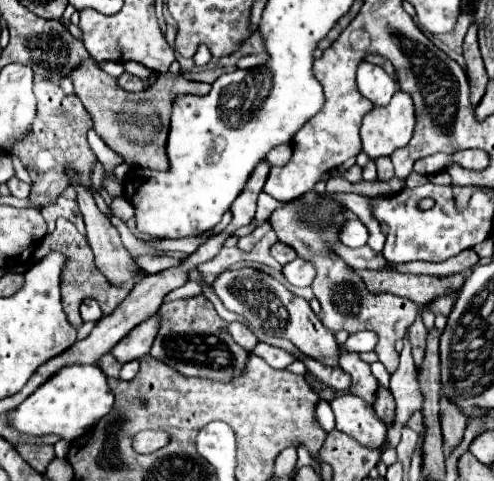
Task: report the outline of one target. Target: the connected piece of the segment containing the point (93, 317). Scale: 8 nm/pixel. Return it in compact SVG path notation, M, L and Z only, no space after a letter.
M85 299L81 303L83 321L97 321L97 319L101 319L101 315L103 315L103 311L101 311L101 307L99 307L99 303L95 299Z

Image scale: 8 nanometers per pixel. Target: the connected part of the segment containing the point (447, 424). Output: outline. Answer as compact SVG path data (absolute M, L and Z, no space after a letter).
M443 391L439 405L441 405L441 429L443 429L445 447L447 451L451 451L463 437L467 415L463 415L463 411L459 411L459 407L455 407L455 403L451 403Z

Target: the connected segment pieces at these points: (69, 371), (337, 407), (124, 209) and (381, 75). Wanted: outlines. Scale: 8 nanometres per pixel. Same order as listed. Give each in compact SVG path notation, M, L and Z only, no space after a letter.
M97 363L91 365L67 365L47 383L43 383L33 395L29 395L13 413L11 425L27 435L57 435L65 441L73 441L87 433L101 417L109 413L113 405L113 393L107 383L107 375Z
M343 395L331 401L335 413L335 429L351 435L365 447L381 447L387 435L387 425L375 415L375 409L359 405L351 395Z
M123 195L113 197L109 209L111 209L111 213L113 213L115 217L119 217L121 221L127 221L129 217L133 217L133 207L131 207L131 203L129 203Z
M363 61L357 69L357 87L359 93L373 105L387 105L397 91L397 83L385 73L385 69L367 61Z

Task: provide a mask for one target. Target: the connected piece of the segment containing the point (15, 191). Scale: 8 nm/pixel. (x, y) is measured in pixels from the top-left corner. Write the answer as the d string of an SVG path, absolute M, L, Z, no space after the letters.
M11 177L11 179L7 181L7 187L9 187L11 195L15 195L15 197L19 197L19 199L29 197L29 191L31 191L31 185L25 183L25 181L21 181L21 179L17 179L17 177Z

